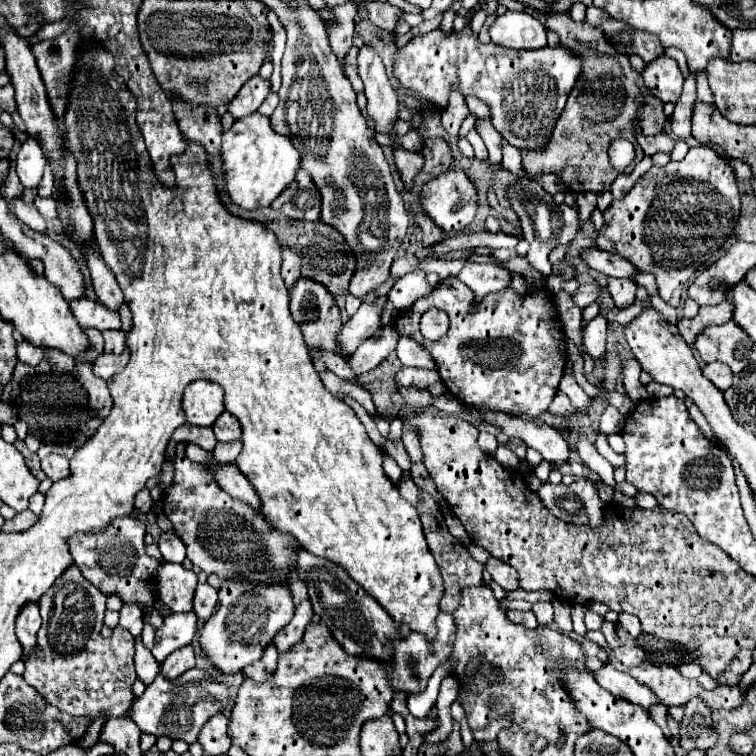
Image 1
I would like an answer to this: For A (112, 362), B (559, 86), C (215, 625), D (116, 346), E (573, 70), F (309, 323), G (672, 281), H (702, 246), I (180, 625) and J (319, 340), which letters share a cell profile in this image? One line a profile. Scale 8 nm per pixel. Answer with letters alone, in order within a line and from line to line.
A
B E
C
D
F J
G H
I

